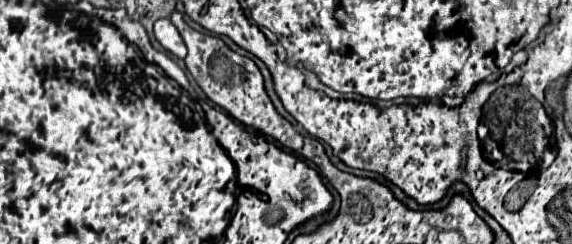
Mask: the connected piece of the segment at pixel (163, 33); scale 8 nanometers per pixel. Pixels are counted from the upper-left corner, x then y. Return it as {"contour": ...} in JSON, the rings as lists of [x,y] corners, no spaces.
{"contour":[[[158,19],[158,21],[154,23],[154,35],[156,35],[158,43],[160,43],[168,53],[172,53],[174,57],[180,57],[180,59],[186,57],[186,45],[184,45],[178,29],[172,25],[170,19]]]}

